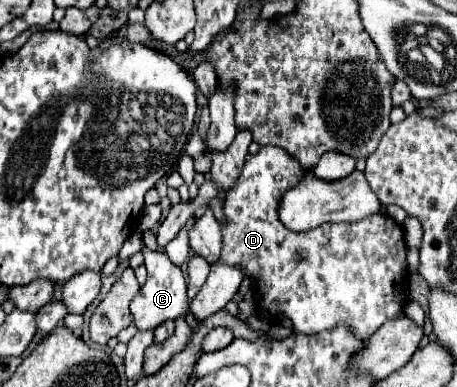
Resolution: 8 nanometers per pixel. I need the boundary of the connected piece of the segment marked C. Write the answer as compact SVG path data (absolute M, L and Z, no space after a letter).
M146 246L141 252L146 258L148 280L130 302L130 314L138 330L154 330L158 324L166 320L176 320L178 316L186 314L186 278L182 270L176 264L172 264L164 252L154 252Z

